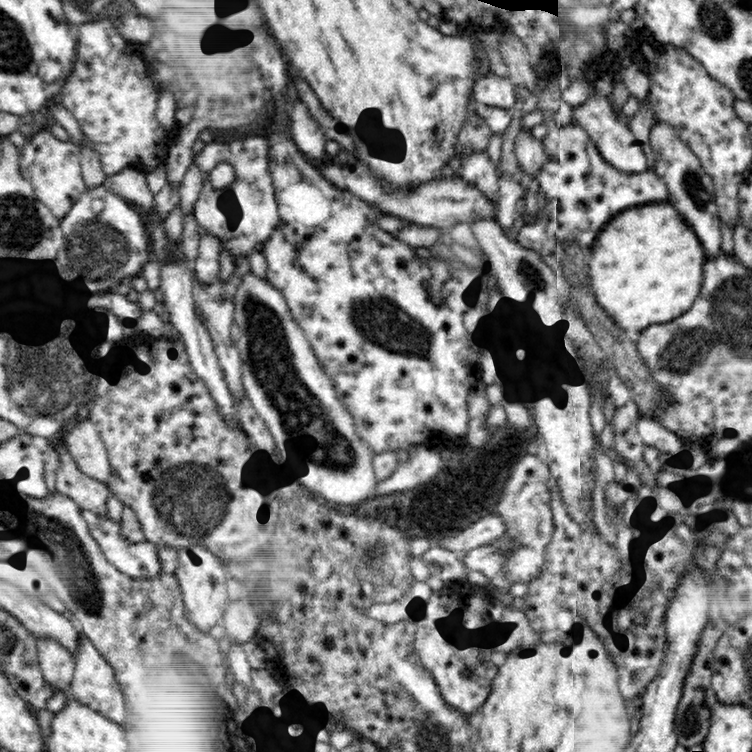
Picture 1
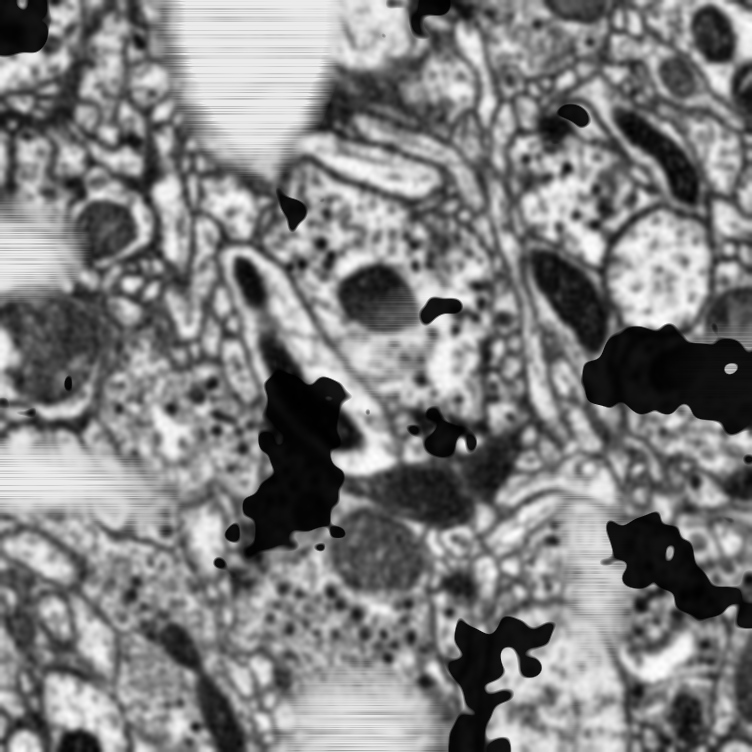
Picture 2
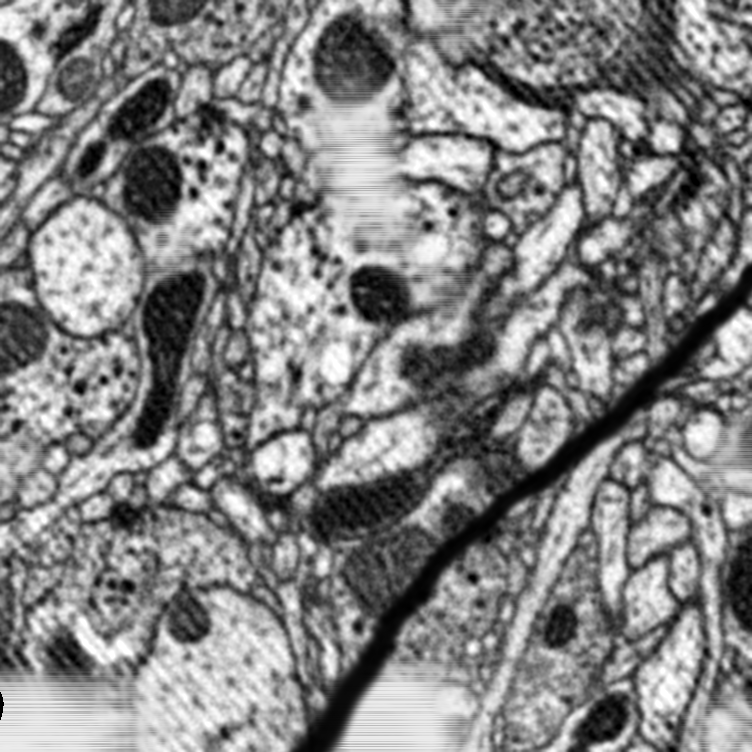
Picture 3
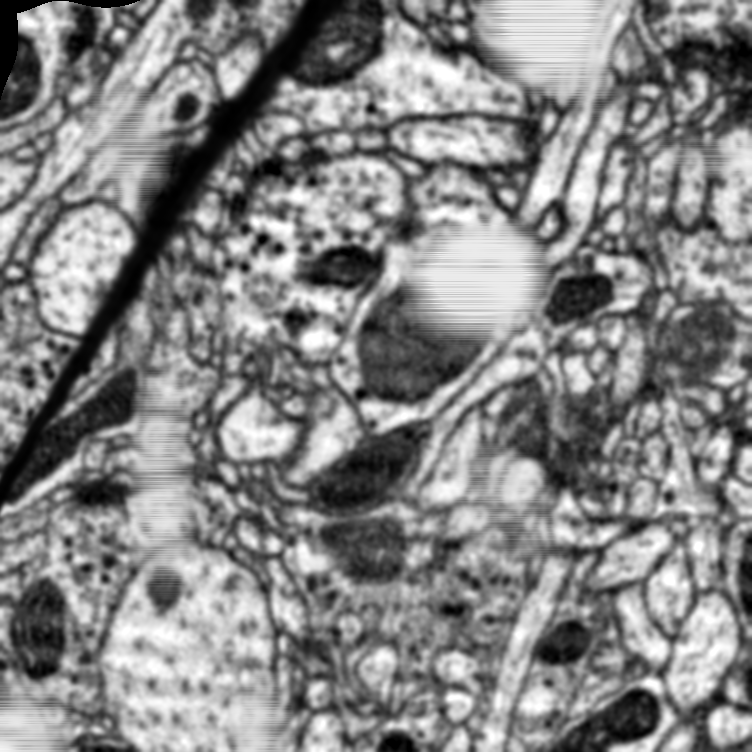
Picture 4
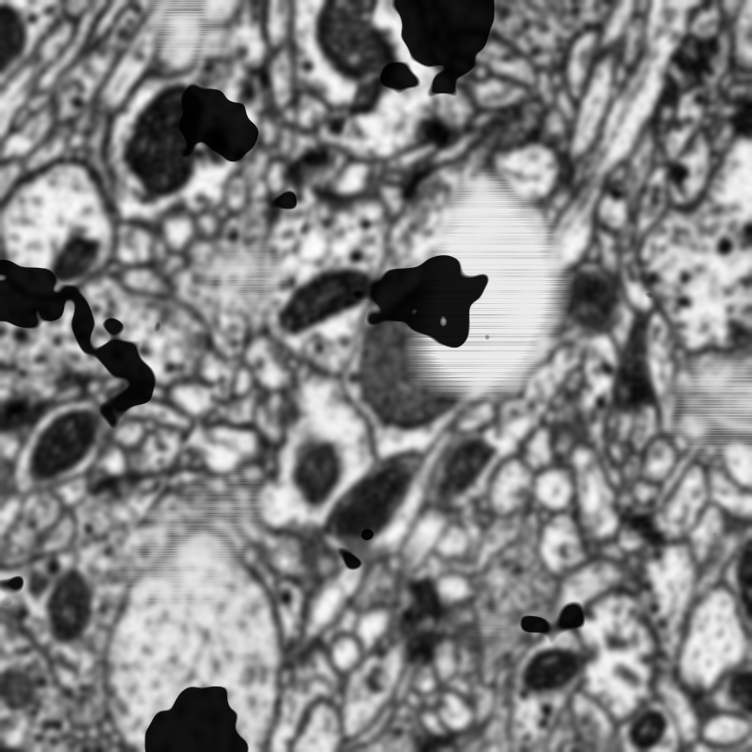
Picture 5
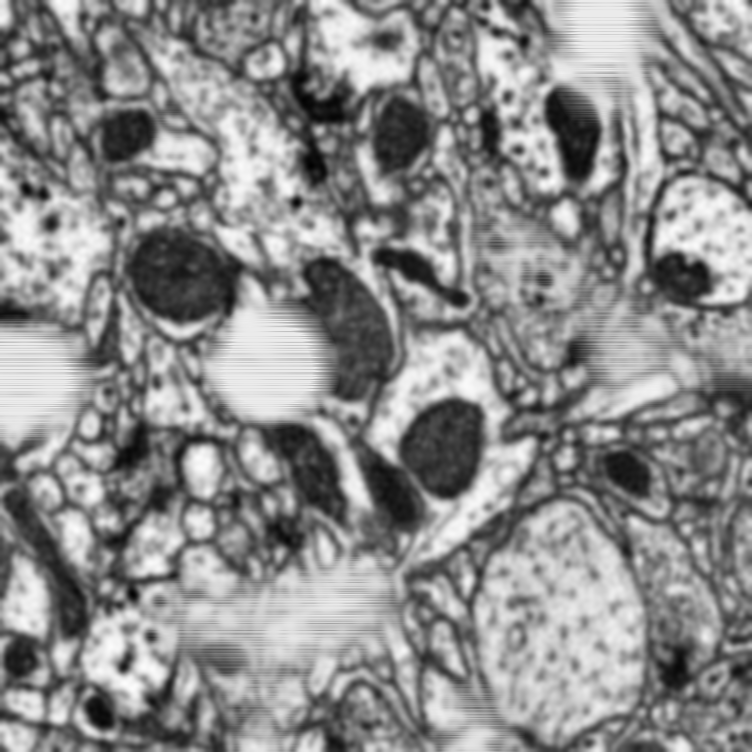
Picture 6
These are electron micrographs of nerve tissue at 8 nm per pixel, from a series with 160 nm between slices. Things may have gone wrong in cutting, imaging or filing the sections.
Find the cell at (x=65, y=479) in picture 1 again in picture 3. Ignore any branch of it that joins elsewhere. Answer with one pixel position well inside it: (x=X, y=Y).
(x=663, y=413)

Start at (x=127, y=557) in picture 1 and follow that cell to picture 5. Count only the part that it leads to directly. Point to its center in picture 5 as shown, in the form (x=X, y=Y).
(x=657, y=460)

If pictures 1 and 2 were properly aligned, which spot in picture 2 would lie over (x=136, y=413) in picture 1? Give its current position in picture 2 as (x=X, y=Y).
(x=136, y=396)

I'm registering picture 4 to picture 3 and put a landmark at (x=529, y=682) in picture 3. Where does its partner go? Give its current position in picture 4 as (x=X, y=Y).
(x=538, y=692)

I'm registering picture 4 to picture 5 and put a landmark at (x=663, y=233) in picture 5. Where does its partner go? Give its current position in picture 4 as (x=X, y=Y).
(x=664, y=210)

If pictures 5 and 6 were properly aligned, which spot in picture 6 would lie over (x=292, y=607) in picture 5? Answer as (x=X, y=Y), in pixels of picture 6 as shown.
(x=465, y=592)

